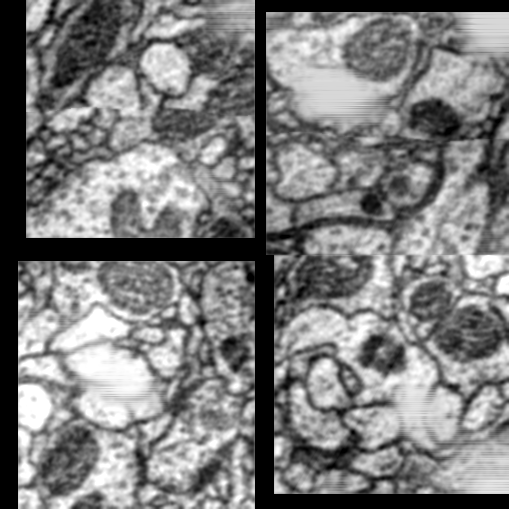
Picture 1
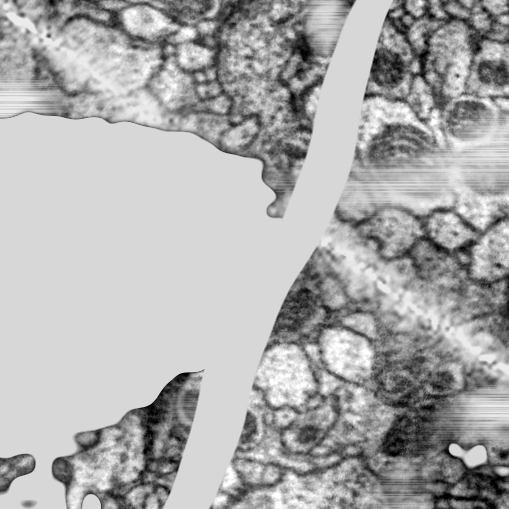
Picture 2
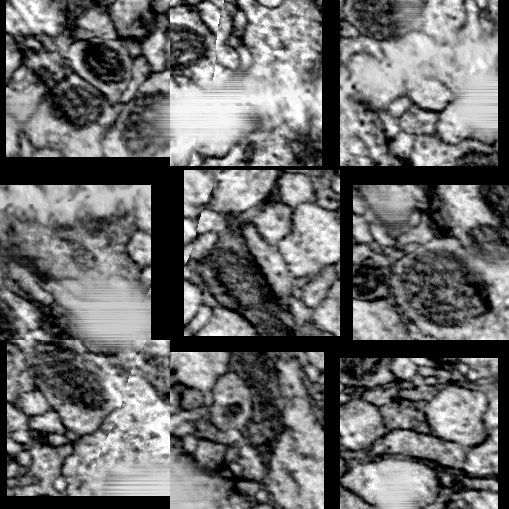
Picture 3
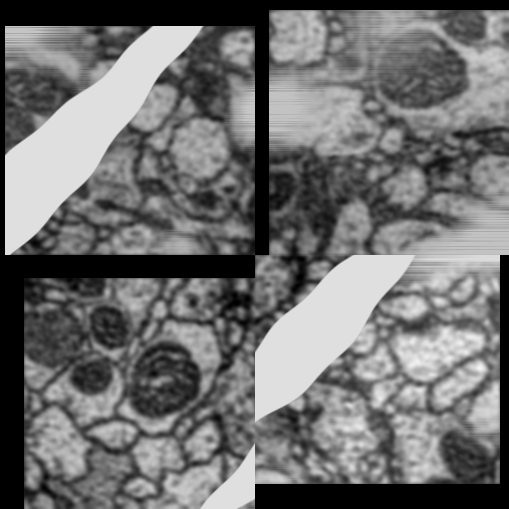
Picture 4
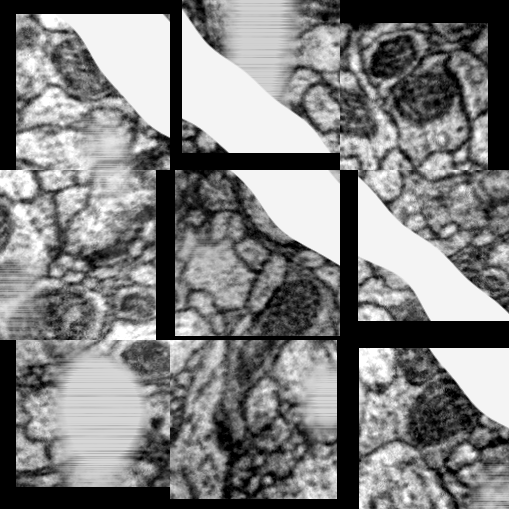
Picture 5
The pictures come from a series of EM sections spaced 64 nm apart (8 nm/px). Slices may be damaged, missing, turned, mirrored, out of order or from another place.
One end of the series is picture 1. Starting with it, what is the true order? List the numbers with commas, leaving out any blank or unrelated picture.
1, 5, 3, 2, 4

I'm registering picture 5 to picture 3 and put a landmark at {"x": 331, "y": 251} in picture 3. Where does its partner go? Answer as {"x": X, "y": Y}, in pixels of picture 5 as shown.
{"x": 202, "y": 282}

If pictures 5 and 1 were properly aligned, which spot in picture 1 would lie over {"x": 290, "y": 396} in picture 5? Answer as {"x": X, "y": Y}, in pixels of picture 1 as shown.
{"x": 53, "y": 123}

